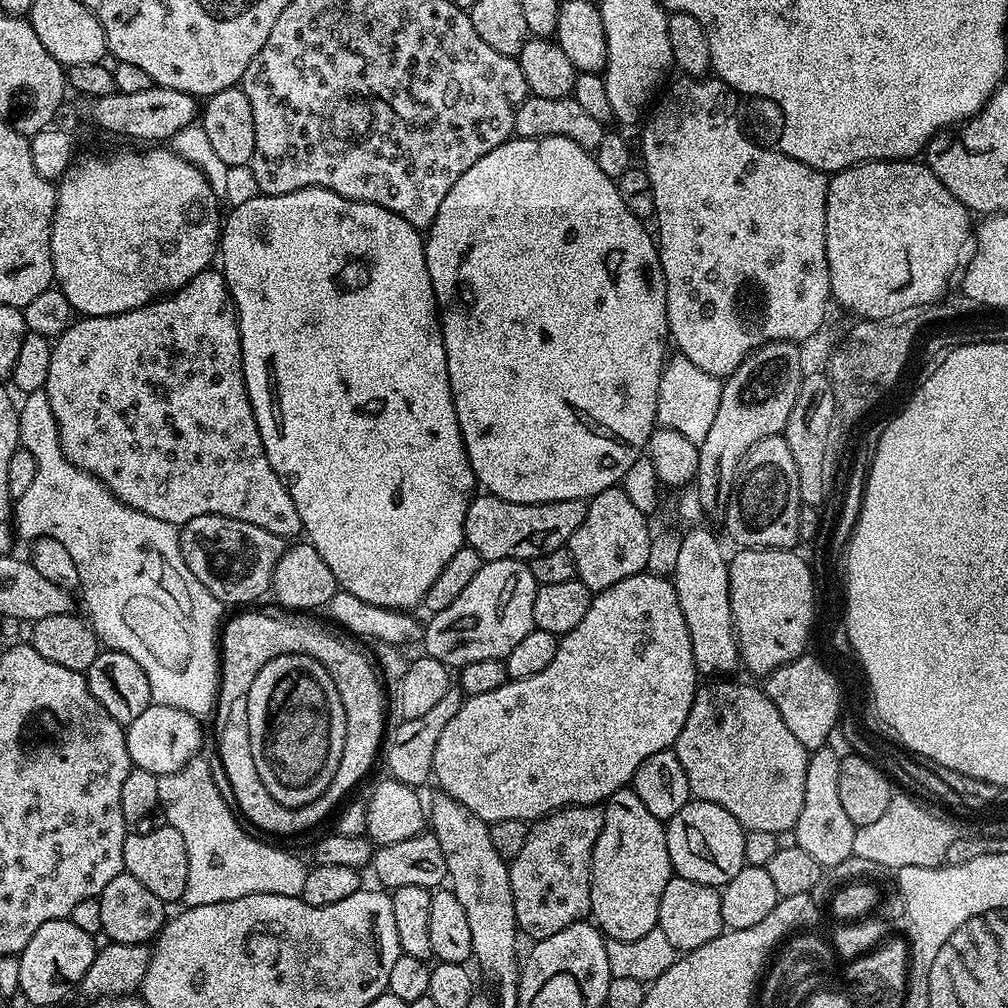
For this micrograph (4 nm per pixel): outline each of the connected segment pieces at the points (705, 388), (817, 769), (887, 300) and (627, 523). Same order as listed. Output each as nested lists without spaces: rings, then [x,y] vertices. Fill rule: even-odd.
[[[673,356],[673,360],[671,357],[665,363],[664,372],[660,375],[656,418],[663,427],[673,428],[686,439],[699,442],[706,438],[706,434],[710,434],[710,425],[714,423],[714,414],[718,414],[718,402],[722,398],[724,385],[721,377],[698,370],[698,366],[694,366],[694,362],[685,356]]]
[[[832,746],[815,749],[809,755],[808,765],[806,766],[806,794],[802,802],[802,814],[798,814],[798,822],[794,829],[795,847],[806,850],[806,854],[810,854],[810,858],[814,858],[814,862],[820,864],[821,869],[830,870],[834,866],[838,866],[838,862],[846,862],[846,858],[850,858],[854,852],[854,838],[856,825],[850,822],[850,818],[846,818],[846,810],[842,810],[842,802],[838,799],[838,774],[840,773],[841,757],[836,756],[836,752]]]
[[[916,158],[907,160],[868,160],[865,164],[856,164],[853,168],[844,168],[835,173],[829,179],[828,193],[826,194],[826,254],[828,255],[828,273],[830,274],[830,286],[832,287],[831,299],[836,300],[848,312],[853,312],[856,318],[866,320],[881,320],[890,318],[902,310],[911,308],[923,308],[927,305],[937,303],[940,296],[948,288],[948,279],[952,276],[952,271],[956,268],[956,263],[960,260],[960,251],[964,248],[964,243],[969,243],[968,219],[970,213],[927,166]]]
[[[620,486],[602,490],[597,496],[587,501],[587,506],[586,518],[582,518],[582,526],[578,526],[578,530],[574,530],[566,547],[574,558],[577,577],[595,594],[614,586],[614,582],[622,582],[622,578],[630,578],[647,569],[647,558],[653,533],[648,532],[649,517],[630,502]]]

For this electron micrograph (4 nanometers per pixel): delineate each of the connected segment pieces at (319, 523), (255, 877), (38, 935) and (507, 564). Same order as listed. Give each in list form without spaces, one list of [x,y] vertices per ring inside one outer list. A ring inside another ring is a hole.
[[[303,188],[294,190],[290,194],[278,194],[277,196],[265,196],[263,194],[250,198],[250,202],[242,202],[231,209],[232,213],[225,215],[220,230],[220,243],[218,245],[218,260],[222,265],[224,280],[228,283],[228,292],[236,303],[236,319],[240,325],[240,357],[244,367],[244,381],[248,397],[254,410],[254,418],[258,422],[258,430],[262,438],[262,446],[266,450],[266,458],[270,458],[270,466],[278,474],[278,478],[288,488],[290,498],[294,498],[294,510],[298,510],[298,518],[302,518],[302,529],[306,533],[307,543],[322,554],[322,562],[330,566],[330,574],[334,574],[337,585],[341,589],[354,594],[363,602],[372,603],[374,606],[388,609],[412,610],[416,604],[423,605],[426,590],[434,586],[434,578],[442,574],[442,566],[458,554],[458,550],[465,547],[464,523],[466,522],[466,510],[470,506],[472,497],[477,491],[476,476],[472,473],[472,467],[466,454],[464,439],[458,426],[458,414],[454,410],[454,398],[450,390],[450,378],[446,366],[446,350],[444,349],[444,335],[440,333],[440,318],[436,307],[436,295],[430,282],[430,270],[426,270],[426,254],[424,253],[425,237],[421,229],[414,227],[406,218],[394,214],[377,204],[367,204],[357,200],[348,200],[344,196],[334,194],[325,188]]]
[[[193,758],[186,766],[177,772],[171,772],[160,777],[158,782],[159,811],[164,812],[163,819],[186,842],[186,858],[190,858],[190,874],[186,878],[186,890],[182,901],[184,908],[206,906],[223,900],[237,900],[246,898],[250,894],[278,894],[279,896],[299,896],[302,885],[306,883],[306,874],[309,870],[307,863],[303,864],[292,852],[283,852],[272,844],[264,844],[263,839],[256,839],[242,830],[237,820],[237,813],[228,814],[234,810],[229,801],[220,804],[225,793],[216,785],[212,777],[212,768],[201,758]]]
[[[70,918],[62,920],[47,920],[34,930],[32,937],[19,952],[19,995],[25,996],[32,1004],[56,1004],[64,1000],[73,991],[79,989],[84,981],[86,970],[94,962],[97,946],[93,936],[86,930],[74,926]]]
[[[490,560],[480,567],[478,574],[474,574],[473,580],[466,586],[466,590],[462,590],[462,594],[458,598],[454,598],[454,602],[450,602],[450,606],[446,606],[446,610],[435,613],[431,617],[432,620],[427,622],[423,629],[422,647],[423,651],[429,656],[433,656],[438,662],[448,665],[449,669],[459,670],[464,668],[470,662],[482,662],[482,658],[494,658],[495,660],[504,660],[510,654],[510,650],[514,650],[514,646],[518,646],[518,642],[522,642],[522,638],[526,638],[526,634],[530,634],[534,627],[534,598],[537,590],[536,579],[534,574],[530,574],[527,563],[523,560]]]

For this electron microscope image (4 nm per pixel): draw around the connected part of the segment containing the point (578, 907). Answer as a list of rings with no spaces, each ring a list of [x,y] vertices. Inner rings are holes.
[[[569,806],[558,812],[541,816],[529,827],[526,843],[520,853],[510,861],[508,877],[514,898],[516,926],[521,933],[535,942],[566,930],[566,926],[579,924],[591,913],[590,886],[592,885],[592,851],[598,842],[598,834],[604,821],[603,811],[596,806]]]

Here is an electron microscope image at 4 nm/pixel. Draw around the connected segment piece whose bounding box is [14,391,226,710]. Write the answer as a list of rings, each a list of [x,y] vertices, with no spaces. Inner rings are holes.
[[[43,391],[25,395],[23,400],[24,405],[21,403],[18,408],[20,444],[34,454],[38,474],[34,474],[34,483],[26,489],[26,494],[15,501],[15,535],[19,539],[21,536],[25,542],[49,536],[58,538],[58,542],[66,546],[70,558],[74,558],[74,566],[78,566],[79,591],[84,592],[84,602],[88,606],[86,616],[101,645],[130,654],[130,658],[146,670],[146,678],[150,678],[150,694],[158,703],[189,710],[215,709],[220,682],[218,633],[222,628],[220,615],[226,612],[226,608],[218,598],[214,598],[214,594],[210,594],[210,590],[206,590],[206,586],[202,586],[202,582],[198,582],[198,578],[194,578],[194,574],[190,574],[182,558],[177,525],[126,507],[102,481],[71,464],[60,449],[54,410],[50,410],[50,398]],[[168,631],[176,632],[176,640],[184,648],[144,648],[152,636],[164,636]]]

